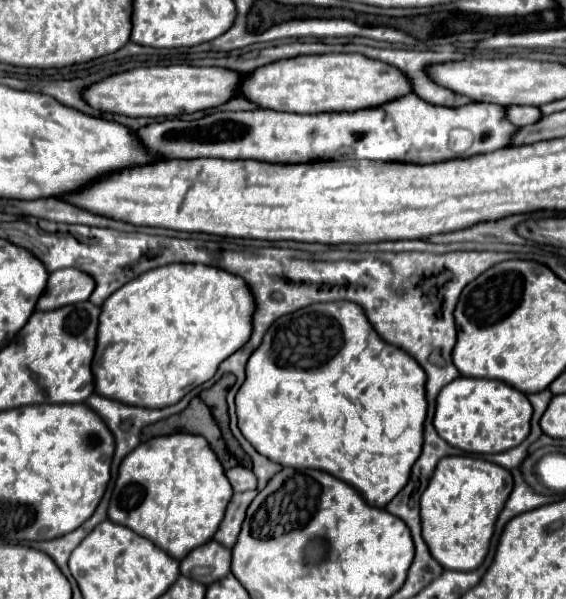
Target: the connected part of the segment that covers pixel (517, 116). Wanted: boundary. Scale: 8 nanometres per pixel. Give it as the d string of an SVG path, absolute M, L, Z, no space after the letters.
M515 106L515 108L507 108L507 118L515 124L515 126L529 126L533 122L541 120L541 110L539 108L531 108L531 106Z

